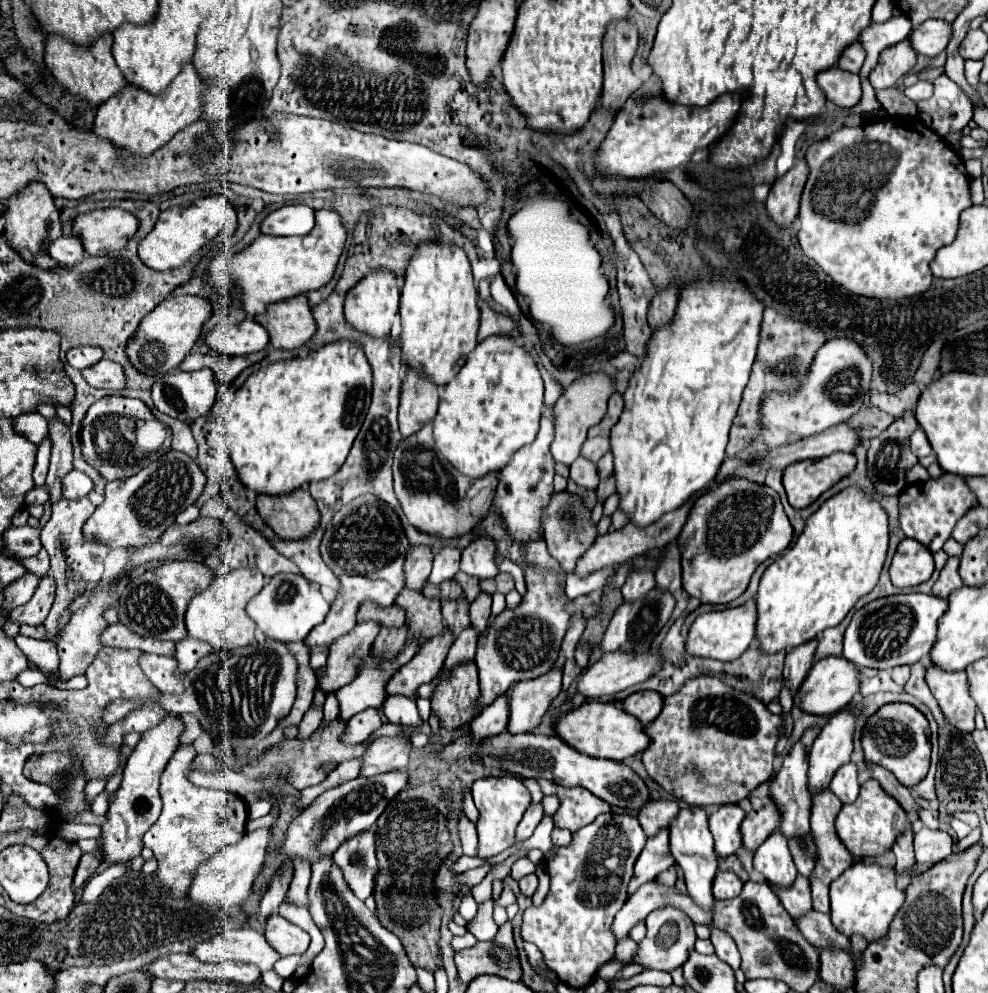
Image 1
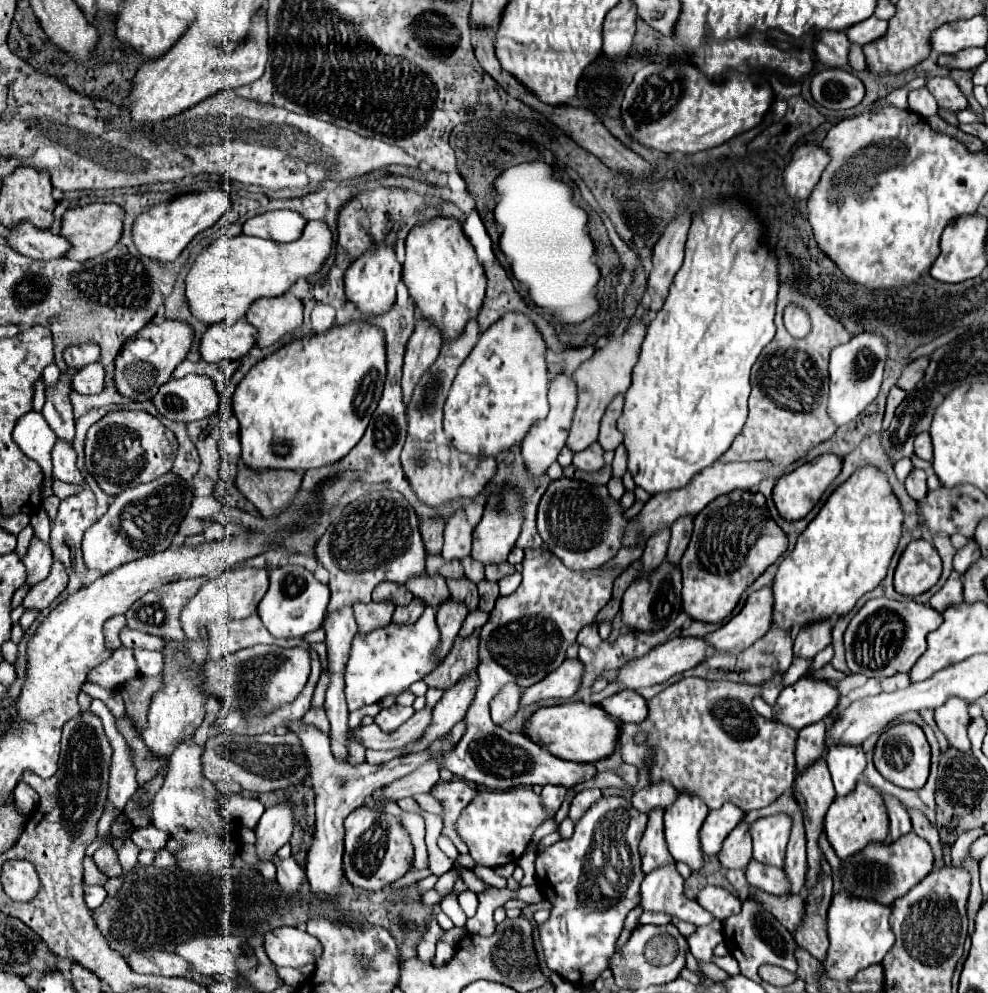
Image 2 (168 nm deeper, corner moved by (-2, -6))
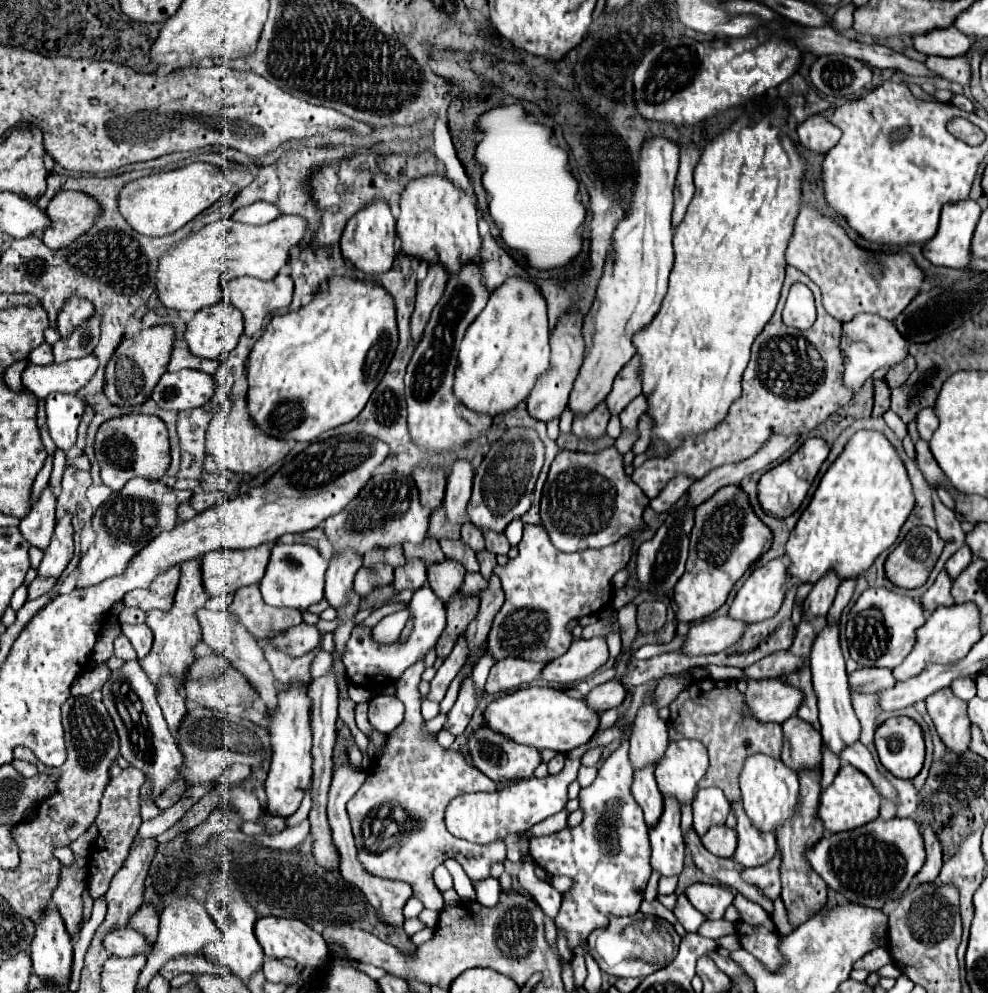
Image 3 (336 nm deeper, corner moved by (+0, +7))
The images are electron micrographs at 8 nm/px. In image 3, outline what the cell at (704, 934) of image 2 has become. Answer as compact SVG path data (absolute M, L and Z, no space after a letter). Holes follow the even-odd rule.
M681 893L677 897L677 903L675 903L675 909L673 909L677 921L687 929L687 931L697 931L699 925L705 921L705 917L689 903L689 899Z

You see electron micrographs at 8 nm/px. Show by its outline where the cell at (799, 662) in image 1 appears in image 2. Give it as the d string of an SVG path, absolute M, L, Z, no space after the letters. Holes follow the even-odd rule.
M819 622L807 628L801 628L801 632L795 638L793 654L801 658L813 658L817 652L829 646L831 642L831 622Z

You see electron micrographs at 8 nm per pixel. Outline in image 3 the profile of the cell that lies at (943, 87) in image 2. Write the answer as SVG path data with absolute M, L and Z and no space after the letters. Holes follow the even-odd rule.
M957 55L957 57L947 57L947 59L945 57L927 57L925 65L949 81L957 81L961 85L971 83L971 65L969 65L967 55Z

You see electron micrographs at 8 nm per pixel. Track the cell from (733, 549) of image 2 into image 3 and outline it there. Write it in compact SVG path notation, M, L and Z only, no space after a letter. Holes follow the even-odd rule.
M721 487L709 501L701 503L695 515L695 527L691 531L687 569L673 591L677 621L693 623L717 611L727 601L733 585L771 547L771 543L771 531L757 519L741 487Z

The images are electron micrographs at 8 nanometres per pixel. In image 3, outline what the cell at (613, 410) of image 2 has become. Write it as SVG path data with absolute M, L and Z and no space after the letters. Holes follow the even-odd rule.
M633 357L615 377L613 389L607 395L607 405L613 415L619 415L627 403L631 403L641 393L641 381L637 381L637 359Z

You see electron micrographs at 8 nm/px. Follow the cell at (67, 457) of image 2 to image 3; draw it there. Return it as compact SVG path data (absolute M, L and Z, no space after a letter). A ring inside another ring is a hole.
M51 393L47 397L47 425L59 449L69 451L75 445L83 411L83 401L73 393Z

